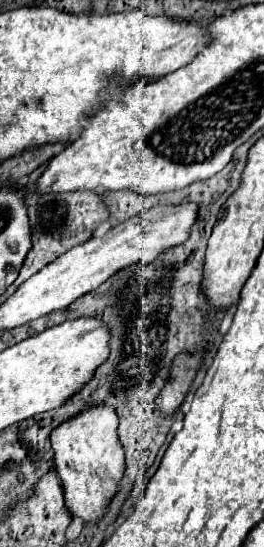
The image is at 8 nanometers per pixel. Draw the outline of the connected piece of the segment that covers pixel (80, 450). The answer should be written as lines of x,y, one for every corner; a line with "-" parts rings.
92,407
80,417
68,419
50,435
54,449
54,469
64,483
64,503
72,517
84,523
98,523
112,497
118,493
118,483
124,477
124,447
118,441
118,417
112,407

